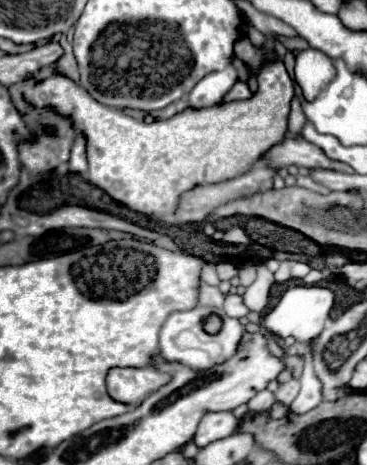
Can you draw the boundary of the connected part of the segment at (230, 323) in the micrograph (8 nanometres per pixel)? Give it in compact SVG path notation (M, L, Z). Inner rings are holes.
M197 306L187 312L173 312L161 328L161 336L159 336L161 356L167 362L189 366L193 370L207 370L209 366L215 366L217 362L225 362L225 358L229 358L229 354L233 354L233 350L237 350L237 344L243 334L243 326L237 318L223 316L221 330L217 334L207 334L203 330L203 320L209 314L211 314L211 308L203 308L203 306Z

